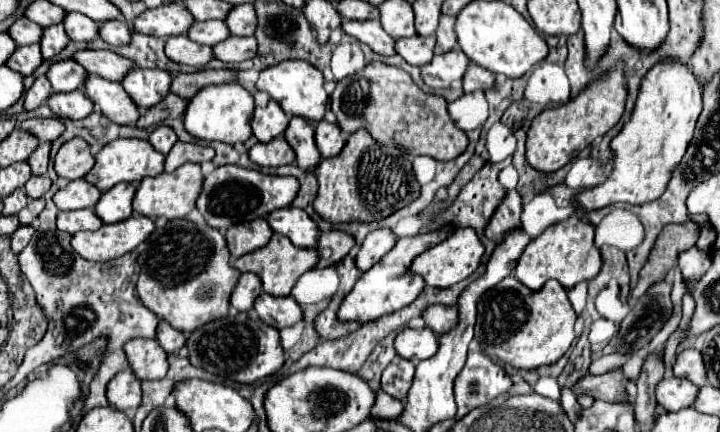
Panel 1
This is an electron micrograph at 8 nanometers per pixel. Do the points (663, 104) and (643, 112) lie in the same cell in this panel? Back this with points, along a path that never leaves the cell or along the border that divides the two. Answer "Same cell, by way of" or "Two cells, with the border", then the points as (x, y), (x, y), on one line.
Same cell, by way of (653, 106)

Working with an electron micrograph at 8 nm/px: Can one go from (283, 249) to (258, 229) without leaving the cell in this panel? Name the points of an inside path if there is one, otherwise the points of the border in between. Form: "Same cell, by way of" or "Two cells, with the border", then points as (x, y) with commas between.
Two cells, with the border (232, 259), (264, 247), (275, 233)

